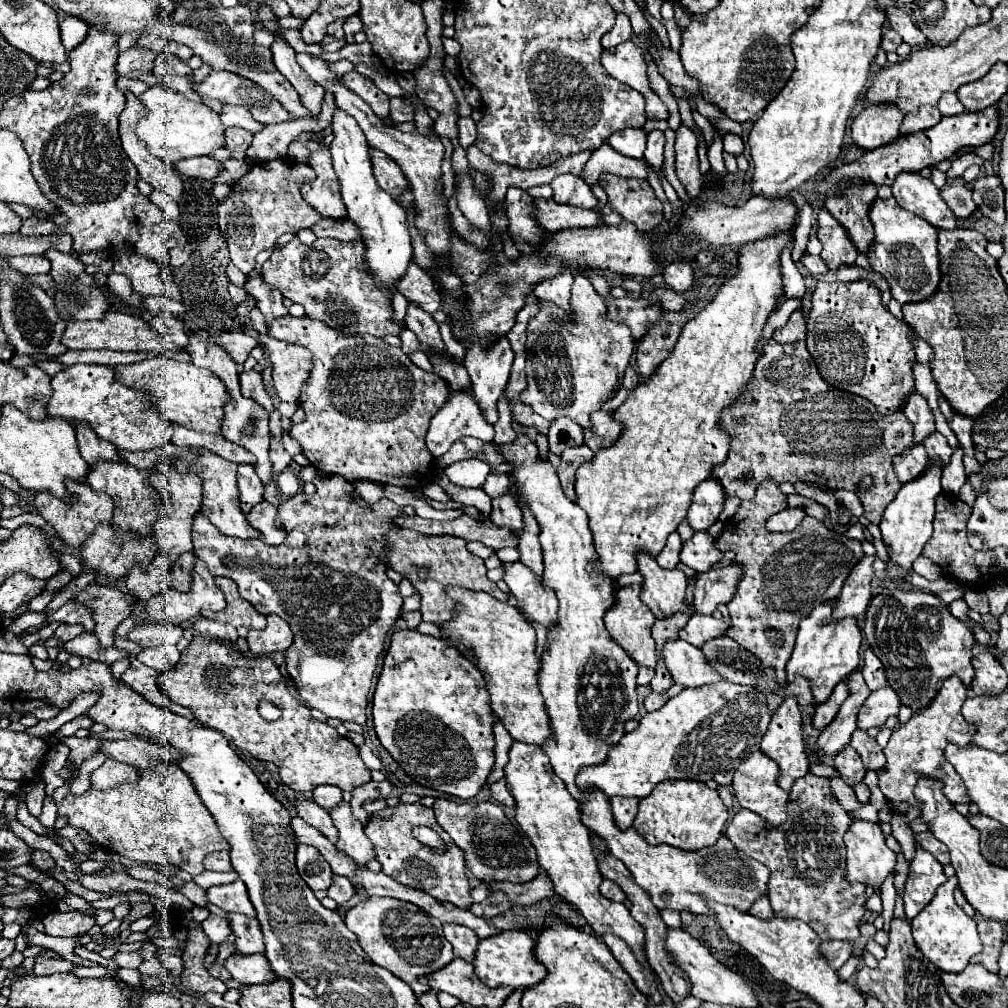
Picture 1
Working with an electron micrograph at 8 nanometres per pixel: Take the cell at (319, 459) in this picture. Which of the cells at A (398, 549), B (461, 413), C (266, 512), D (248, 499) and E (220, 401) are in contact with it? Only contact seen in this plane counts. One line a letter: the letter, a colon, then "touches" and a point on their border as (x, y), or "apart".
A: apart
B: touches (428, 428)
C: apart
D: apart
E: apart

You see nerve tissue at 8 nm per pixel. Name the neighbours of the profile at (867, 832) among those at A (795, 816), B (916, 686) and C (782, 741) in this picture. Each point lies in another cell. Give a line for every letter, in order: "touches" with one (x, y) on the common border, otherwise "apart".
A: touches (846, 859)
B: apart
C: apart

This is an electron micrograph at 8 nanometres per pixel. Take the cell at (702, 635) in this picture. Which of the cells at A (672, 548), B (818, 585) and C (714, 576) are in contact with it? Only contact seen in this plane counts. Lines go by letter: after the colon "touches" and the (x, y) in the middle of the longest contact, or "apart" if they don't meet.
A: apart
B: touches (730, 627)
C: touches (703, 613)

